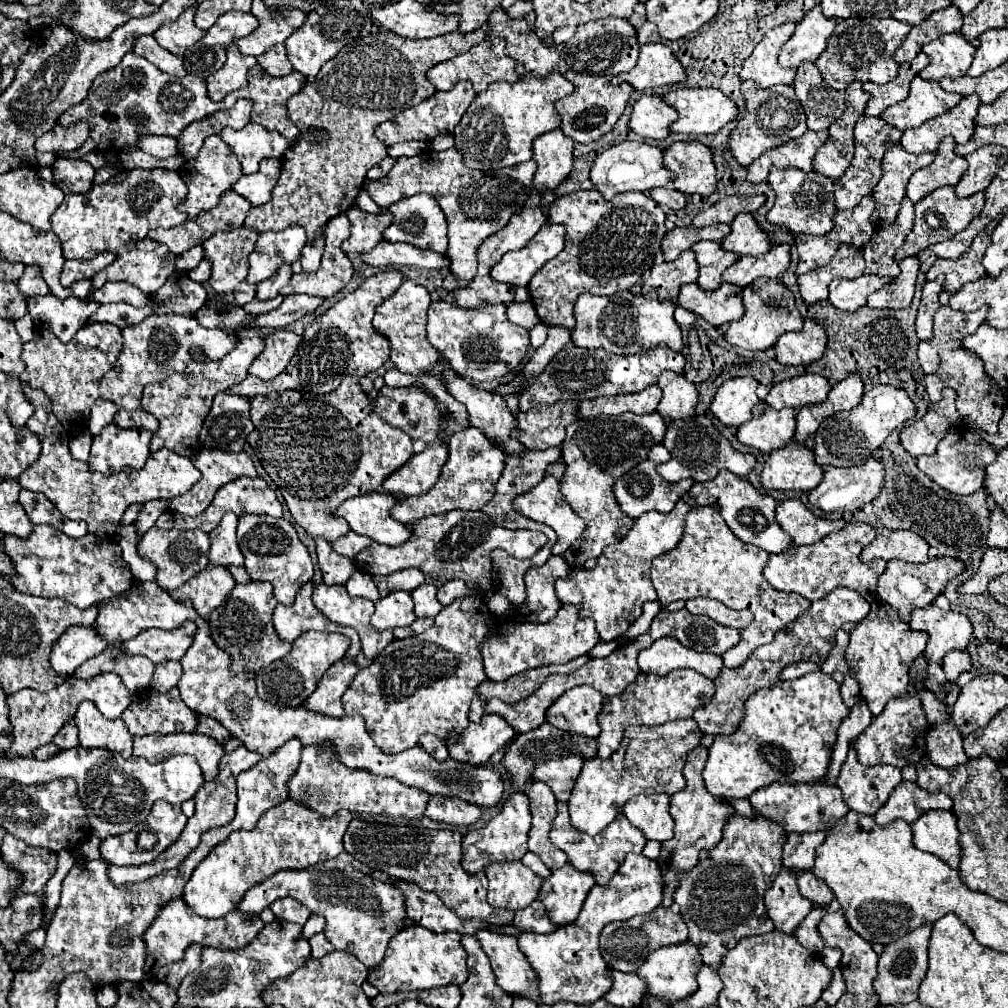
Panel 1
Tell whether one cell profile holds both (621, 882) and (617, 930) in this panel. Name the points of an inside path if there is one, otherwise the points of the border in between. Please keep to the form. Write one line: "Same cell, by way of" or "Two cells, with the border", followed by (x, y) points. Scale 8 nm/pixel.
Two cells, with the border (600, 952), (599, 936), (602, 929), (608, 923), (646, 914)

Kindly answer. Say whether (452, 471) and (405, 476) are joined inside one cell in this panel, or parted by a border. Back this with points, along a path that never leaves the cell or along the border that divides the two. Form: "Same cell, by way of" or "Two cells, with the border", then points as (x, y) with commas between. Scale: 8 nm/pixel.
Two cells, with the border (397, 498), (427, 493), (434, 487), (442, 467), (447, 461), (448, 446), (446, 439)

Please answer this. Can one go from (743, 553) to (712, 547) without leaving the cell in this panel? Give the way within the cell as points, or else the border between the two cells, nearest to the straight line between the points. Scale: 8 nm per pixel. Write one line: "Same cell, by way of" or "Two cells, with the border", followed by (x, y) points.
Same cell, by way of (728, 548)

